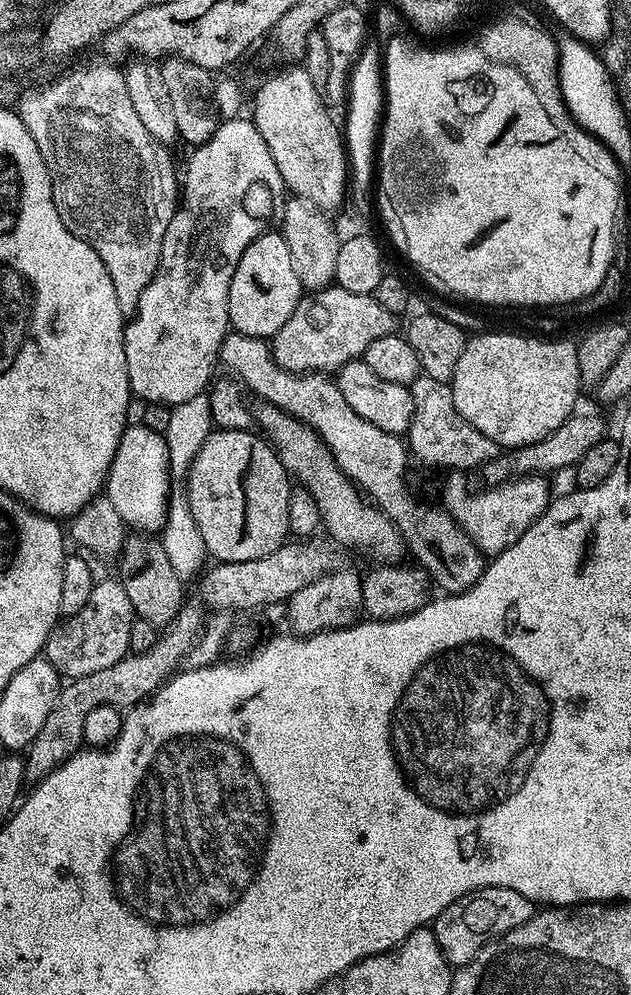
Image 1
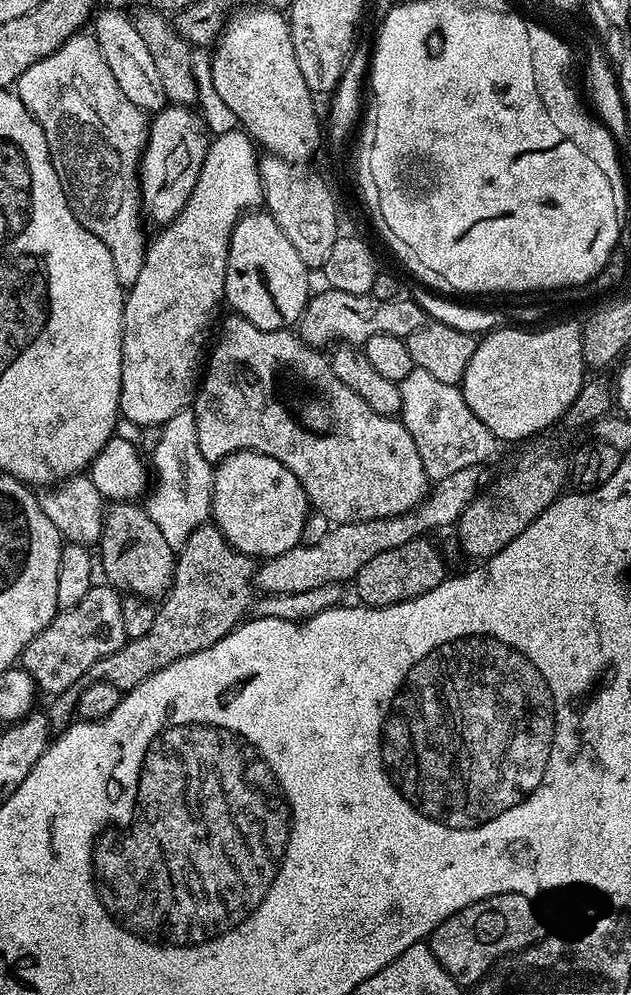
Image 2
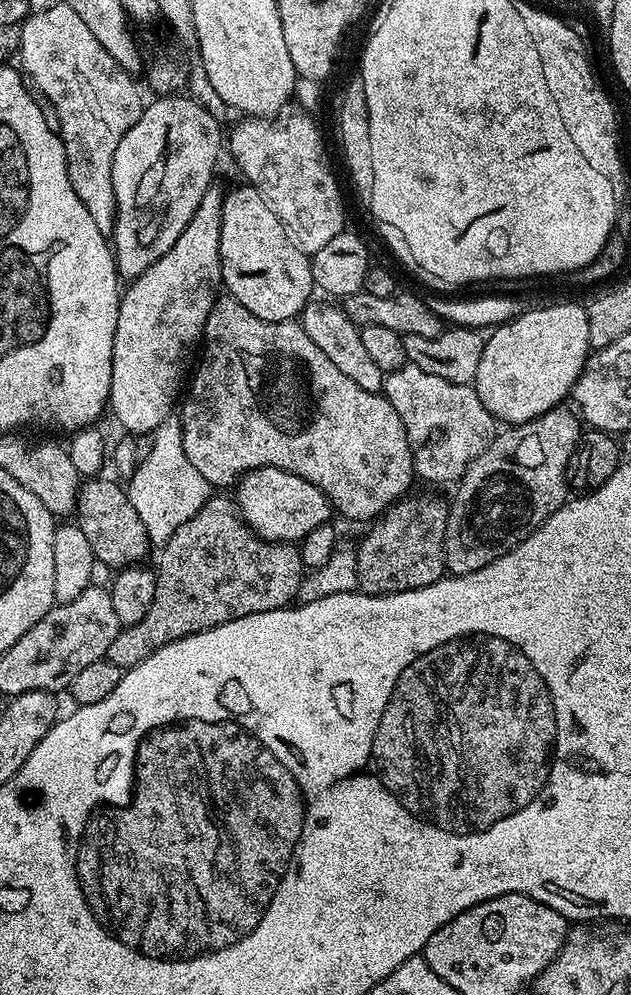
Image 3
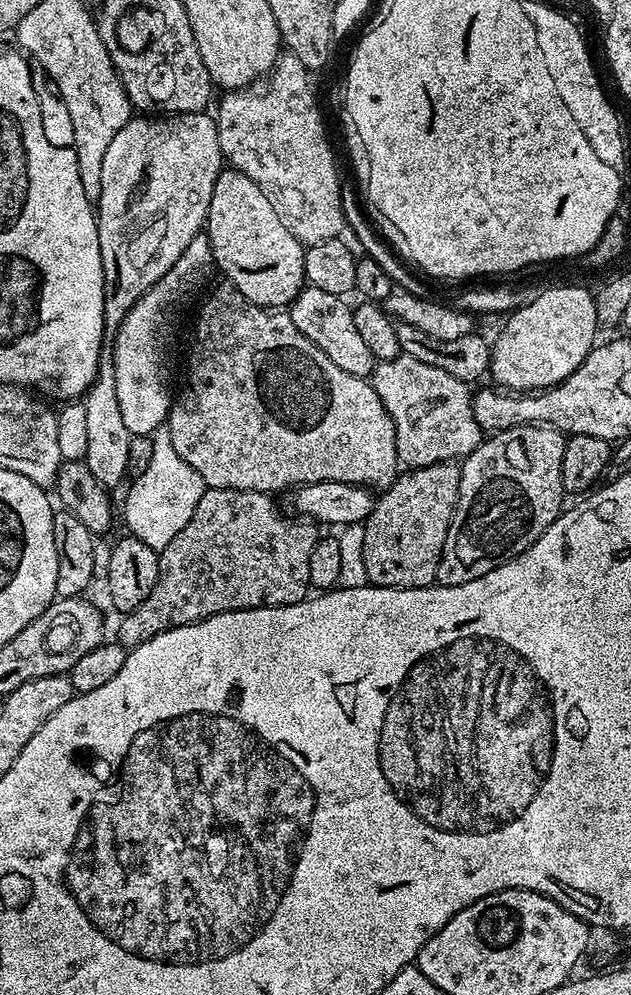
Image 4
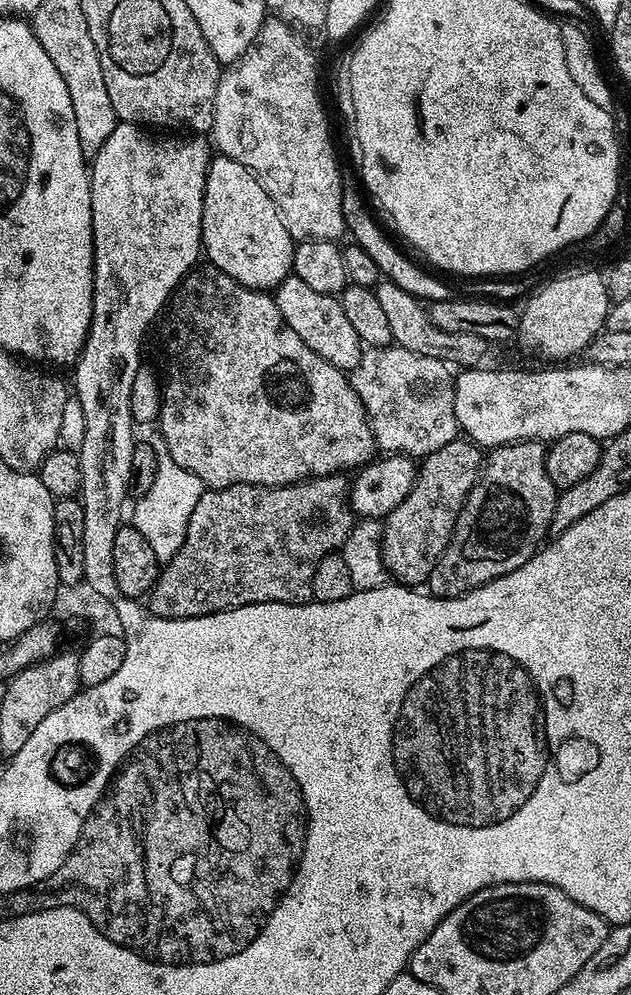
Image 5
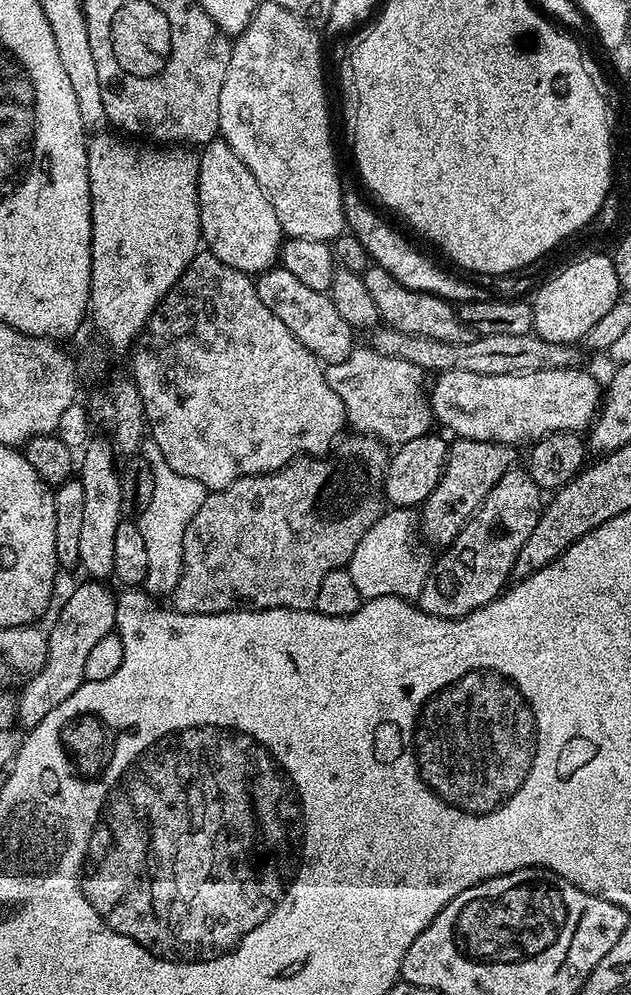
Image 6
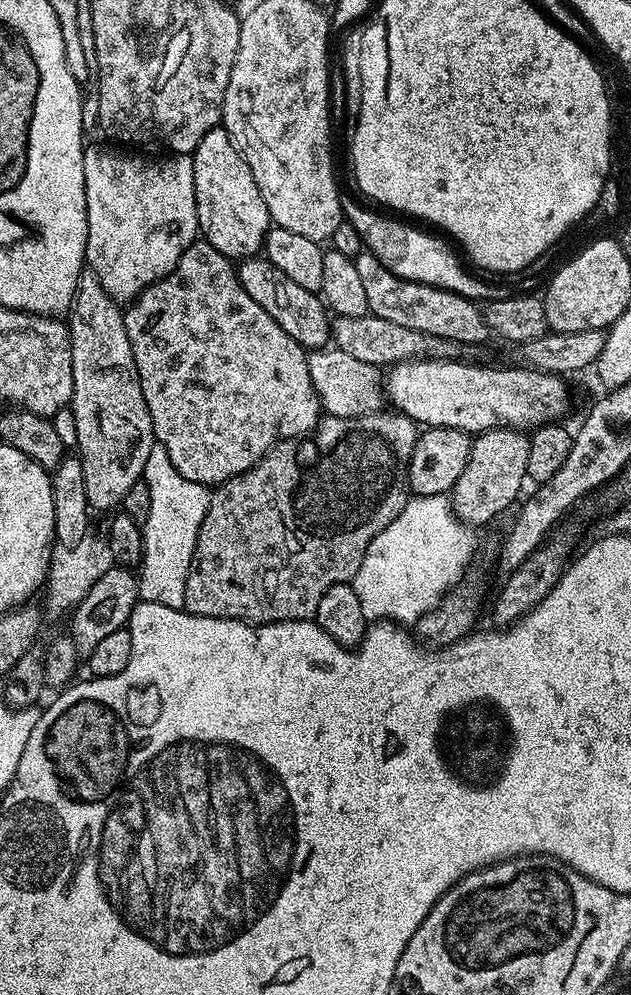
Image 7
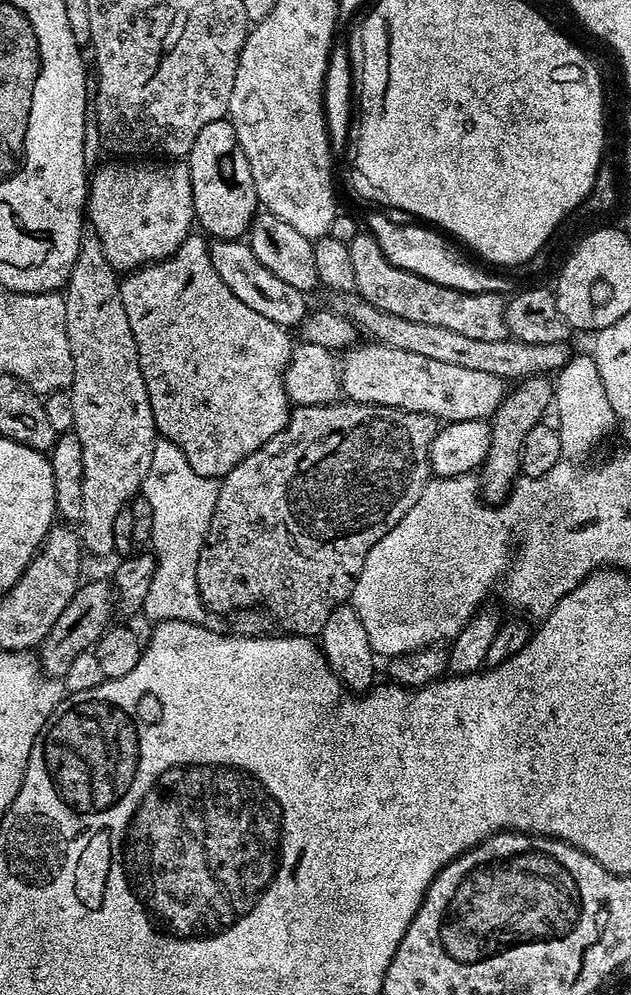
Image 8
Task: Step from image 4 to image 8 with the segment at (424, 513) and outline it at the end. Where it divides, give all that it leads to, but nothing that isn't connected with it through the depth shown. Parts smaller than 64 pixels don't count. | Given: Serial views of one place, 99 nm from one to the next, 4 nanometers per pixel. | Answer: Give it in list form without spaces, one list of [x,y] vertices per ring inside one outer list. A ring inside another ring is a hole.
[[[528,376],[519,381],[516,388],[507,393],[498,410],[490,418],[492,437],[490,452],[486,454],[484,463],[478,472],[478,483],[487,503],[495,506],[504,503],[512,492],[512,485],[521,475],[522,446],[526,442],[526,434],[534,430],[536,424],[545,419],[544,411],[551,409],[554,404],[554,384],[548,376]]]

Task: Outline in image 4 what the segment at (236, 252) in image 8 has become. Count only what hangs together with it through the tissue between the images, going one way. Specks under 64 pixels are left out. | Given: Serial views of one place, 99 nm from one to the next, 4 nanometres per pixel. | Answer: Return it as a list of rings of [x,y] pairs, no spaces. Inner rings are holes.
[[[305,286],[292,299],[290,305],[292,321],[303,336],[310,338],[310,342],[314,342],[314,346],[318,346],[322,354],[330,358],[330,362],[334,362],[334,366],[346,370],[346,374],[368,378],[371,377],[378,362],[374,354],[370,354],[359,330],[354,327],[354,314],[348,302],[343,296],[335,296],[326,290]]]

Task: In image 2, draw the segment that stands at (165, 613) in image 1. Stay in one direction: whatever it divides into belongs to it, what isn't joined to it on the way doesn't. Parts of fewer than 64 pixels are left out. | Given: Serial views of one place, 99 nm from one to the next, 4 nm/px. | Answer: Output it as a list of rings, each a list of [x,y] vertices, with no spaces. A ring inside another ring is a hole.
[[[112,502],[104,514],[104,533],[100,535],[98,555],[111,587],[124,594],[145,596],[147,600],[159,601],[168,593],[176,569],[177,553],[166,542],[158,522],[150,518],[147,507],[136,502]]]

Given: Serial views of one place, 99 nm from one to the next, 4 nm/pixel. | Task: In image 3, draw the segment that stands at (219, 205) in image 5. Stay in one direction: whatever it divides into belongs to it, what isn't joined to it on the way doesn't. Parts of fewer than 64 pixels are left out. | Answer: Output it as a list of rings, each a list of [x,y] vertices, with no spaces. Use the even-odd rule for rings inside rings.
[[[251,186],[224,196],[220,223],[220,278],[227,295],[266,322],[295,321],[314,296],[309,257],[286,234],[278,214]]]

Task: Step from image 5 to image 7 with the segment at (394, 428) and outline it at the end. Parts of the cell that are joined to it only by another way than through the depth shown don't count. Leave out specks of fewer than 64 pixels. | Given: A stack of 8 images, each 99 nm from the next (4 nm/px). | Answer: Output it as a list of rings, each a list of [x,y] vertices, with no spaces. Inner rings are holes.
[[[325,346],[308,352],[308,369],[312,389],[318,394],[320,407],[327,415],[338,418],[365,416],[385,407],[386,392],[377,365],[358,362],[358,358],[346,354],[341,348]]]

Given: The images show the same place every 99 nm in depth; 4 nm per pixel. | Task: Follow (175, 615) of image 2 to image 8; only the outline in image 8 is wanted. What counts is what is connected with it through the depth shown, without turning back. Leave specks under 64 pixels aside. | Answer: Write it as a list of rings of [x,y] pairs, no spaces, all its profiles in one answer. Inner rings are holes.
[[[333,402],[331,404],[302,404],[291,409],[286,426],[270,442],[266,442],[254,454],[242,458],[234,470],[230,470],[219,481],[218,502],[214,502],[214,514],[210,518],[208,533],[202,550],[198,554],[197,586],[201,602],[209,613],[236,612],[239,608],[248,608],[251,604],[261,604],[276,620],[285,624],[289,633],[309,638],[319,637],[326,618],[338,605],[351,601],[352,591],[362,574],[366,554],[384,537],[402,518],[406,510],[418,502],[418,494],[427,486],[430,479],[428,455],[430,442],[434,442],[438,421],[425,412],[407,412],[401,408],[391,408],[381,404],[358,404],[355,402]]]

